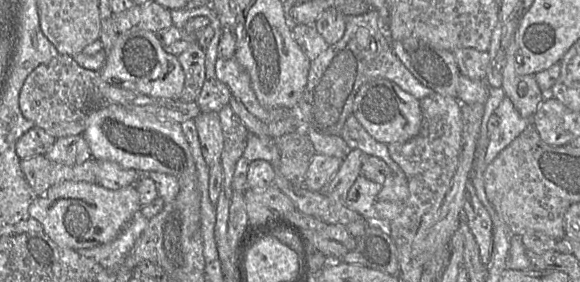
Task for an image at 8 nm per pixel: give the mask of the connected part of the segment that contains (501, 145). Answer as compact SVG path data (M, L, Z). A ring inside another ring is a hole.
M506 95L494 113L499 117L499 126L490 137L486 165L490 164L499 153L516 139L531 123L532 118L524 118Z

